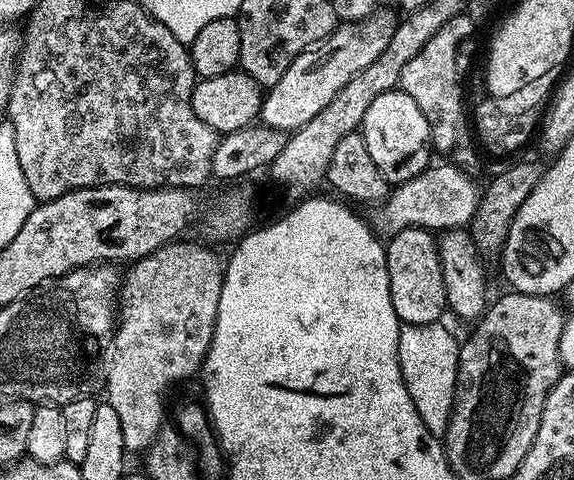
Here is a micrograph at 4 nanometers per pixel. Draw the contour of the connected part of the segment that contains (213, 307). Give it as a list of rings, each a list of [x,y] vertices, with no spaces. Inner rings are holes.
[[[182,242],[166,243],[152,254],[137,260],[126,279],[124,275],[120,291],[120,322],[112,344],[114,360],[111,363],[109,360],[108,372],[104,377],[104,395],[106,391],[105,398],[120,417],[120,429],[124,429],[124,445],[130,453],[145,452],[158,436],[164,426],[162,414],[166,411],[166,390],[189,375],[199,374],[216,325],[224,274],[223,260],[218,260],[216,252],[198,243]]]

